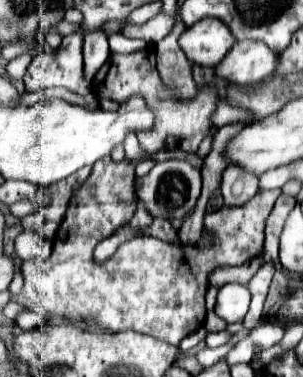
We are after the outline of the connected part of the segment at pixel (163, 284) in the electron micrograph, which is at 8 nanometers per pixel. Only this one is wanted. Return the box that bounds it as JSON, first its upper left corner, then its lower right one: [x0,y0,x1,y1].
[22,158,278,346]

